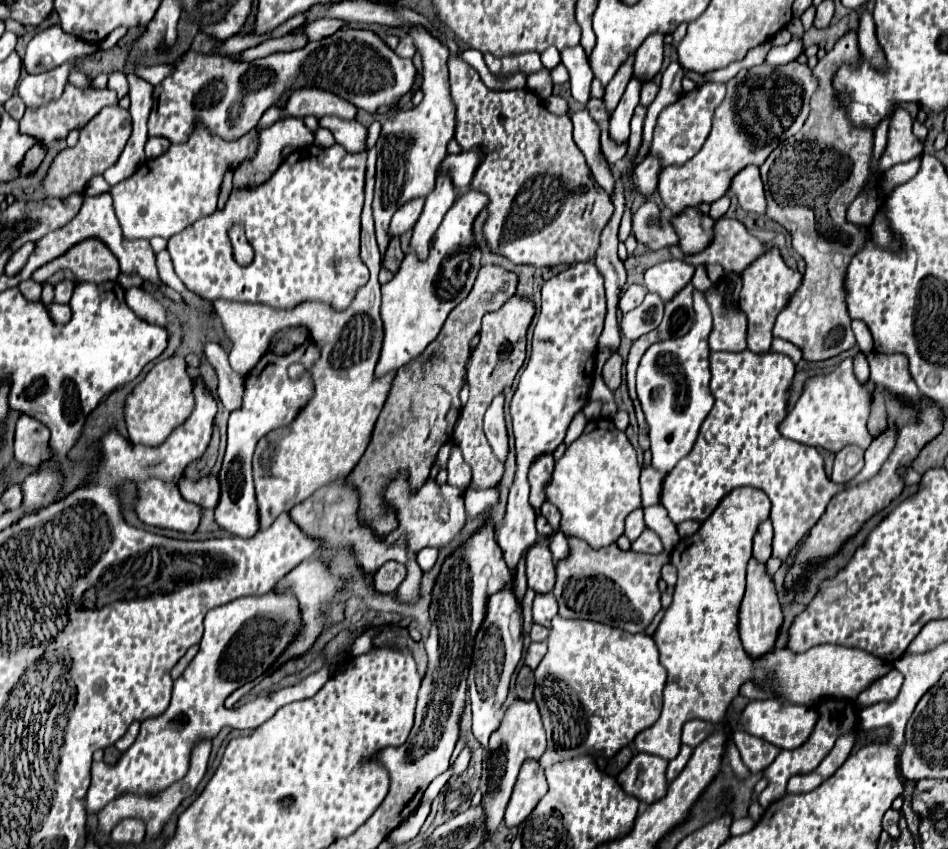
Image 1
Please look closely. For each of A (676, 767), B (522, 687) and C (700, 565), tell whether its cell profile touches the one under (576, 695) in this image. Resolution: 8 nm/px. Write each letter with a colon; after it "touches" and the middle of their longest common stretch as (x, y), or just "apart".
A: apart
B: touches (534, 684)
C: touches (662, 691)

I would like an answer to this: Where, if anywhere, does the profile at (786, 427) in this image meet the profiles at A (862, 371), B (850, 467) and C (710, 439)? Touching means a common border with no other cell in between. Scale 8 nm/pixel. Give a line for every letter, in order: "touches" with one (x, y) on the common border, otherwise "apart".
A: touches (855, 374)
B: touches (849, 446)
C: touches (793, 439)

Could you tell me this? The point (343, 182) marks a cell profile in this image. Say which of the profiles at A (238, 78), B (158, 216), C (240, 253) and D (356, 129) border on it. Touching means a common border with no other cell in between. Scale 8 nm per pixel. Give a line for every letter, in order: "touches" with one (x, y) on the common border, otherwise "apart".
A: apart
B: touches (192, 223)
C: touches (247, 241)
D: touches (348, 151)

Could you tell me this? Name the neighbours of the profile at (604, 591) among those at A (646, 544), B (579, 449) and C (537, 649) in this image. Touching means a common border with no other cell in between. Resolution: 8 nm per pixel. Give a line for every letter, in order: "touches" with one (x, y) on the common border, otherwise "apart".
A: touches (645, 552)
B: touches (588, 543)
C: apart

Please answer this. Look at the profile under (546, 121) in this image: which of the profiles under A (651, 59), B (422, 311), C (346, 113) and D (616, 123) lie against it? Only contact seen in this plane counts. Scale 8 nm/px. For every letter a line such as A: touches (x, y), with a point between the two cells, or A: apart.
A: apart
B: touches (480, 192)
C: apart
D: apart

